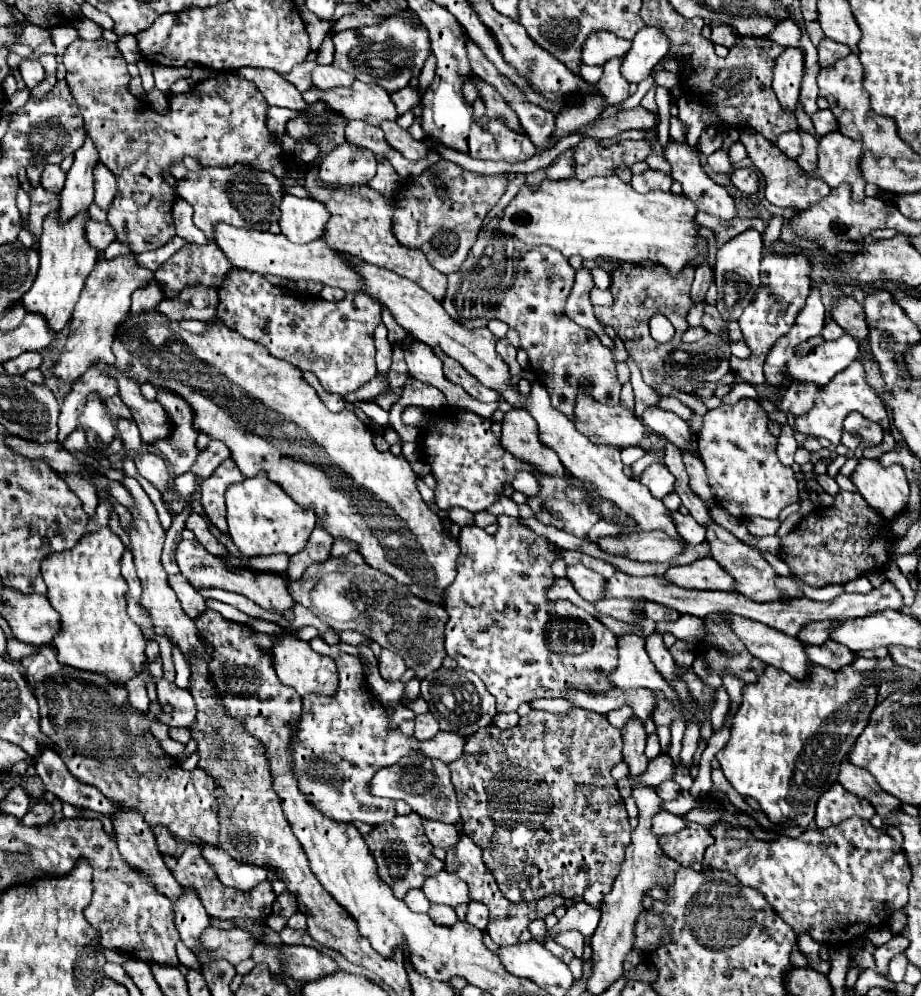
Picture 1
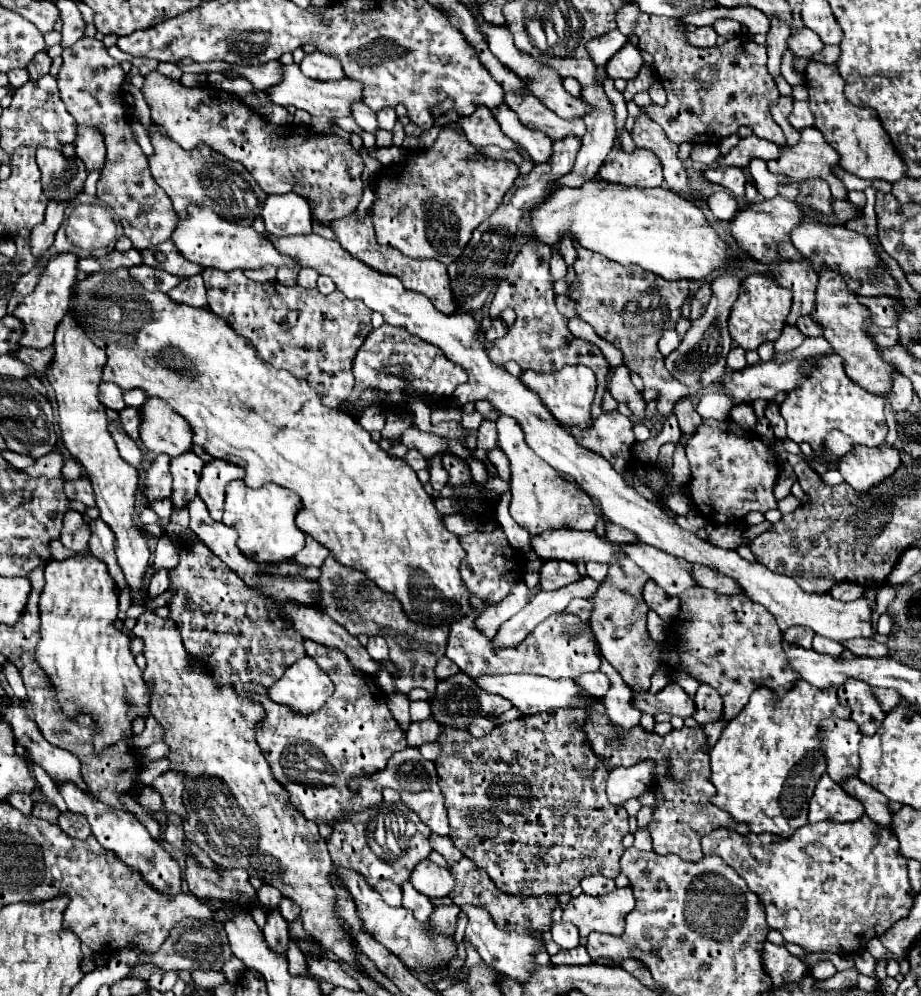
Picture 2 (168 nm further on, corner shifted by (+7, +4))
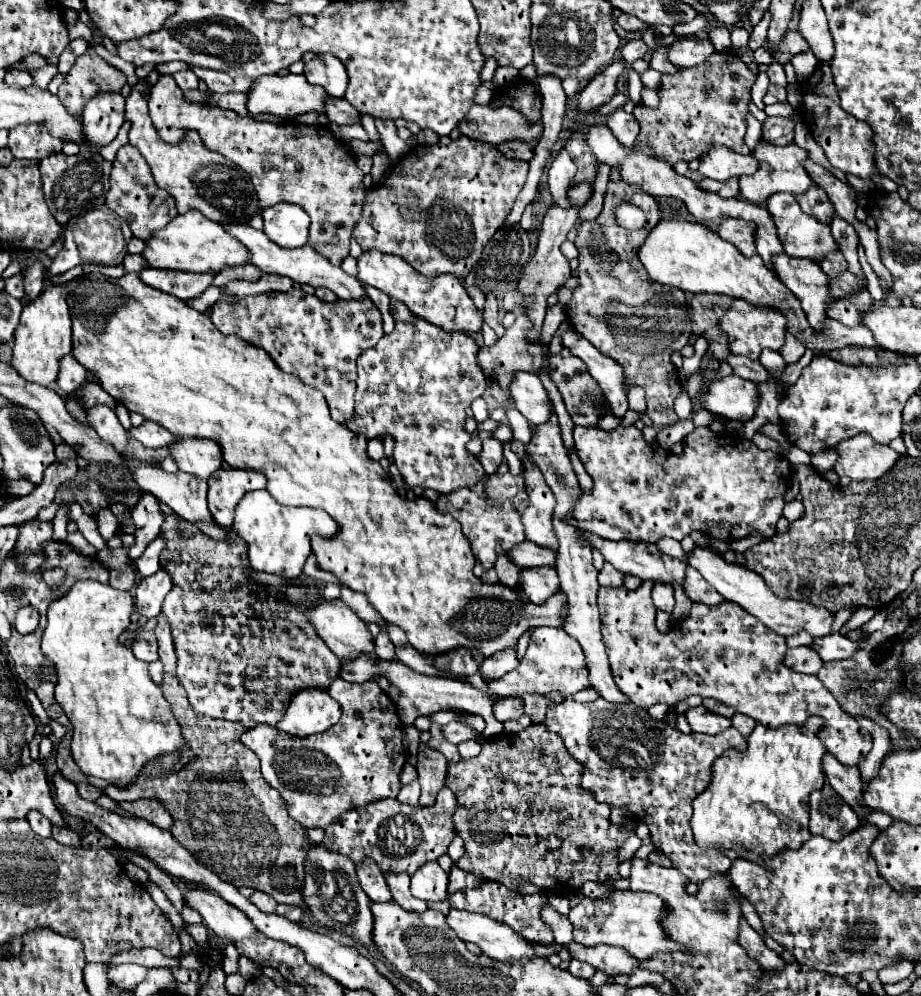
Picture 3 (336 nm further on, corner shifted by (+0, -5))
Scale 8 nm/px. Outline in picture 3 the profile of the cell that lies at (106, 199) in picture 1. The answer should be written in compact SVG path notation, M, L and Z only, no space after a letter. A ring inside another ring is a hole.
M104 92L104 94L96 94L94 98L90 98L84 106L82 112L82 120L84 120L84 134L86 134L86 148L92 152L98 152L104 144L112 142L120 130L120 126L124 124L124 98L118 92Z

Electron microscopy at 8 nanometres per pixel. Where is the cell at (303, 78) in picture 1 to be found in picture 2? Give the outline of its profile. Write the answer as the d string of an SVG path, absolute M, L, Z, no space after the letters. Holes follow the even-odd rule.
M271 61L261 67L235 67L229 71L227 77L245 77L249 79L257 89L269 89L269 85L277 85L281 81L281 63Z

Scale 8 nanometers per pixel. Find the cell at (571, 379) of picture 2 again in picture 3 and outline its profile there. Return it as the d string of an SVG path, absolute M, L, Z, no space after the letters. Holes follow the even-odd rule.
M514 374L510 382L510 396L516 402L516 410L534 426L548 422L548 418L552 416L552 402L536 374Z

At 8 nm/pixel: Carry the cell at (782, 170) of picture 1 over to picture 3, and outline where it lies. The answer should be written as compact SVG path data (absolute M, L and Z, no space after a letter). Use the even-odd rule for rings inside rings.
M836 216L832 220L830 228L832 228L832 238L836 238L836 244L840 244L840 252L848 262L848 270L852 274L858 274L860 282L864 282L864 288L866 288L868 280L866 280L864 270L862 270L862 266L858 262L858 234L856 234L854 226L848 224L844 218Z

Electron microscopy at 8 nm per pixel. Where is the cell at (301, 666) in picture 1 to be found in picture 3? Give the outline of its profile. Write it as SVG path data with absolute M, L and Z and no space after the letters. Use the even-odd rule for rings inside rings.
M322 688L300 690L294 694L284 718L276 724L278 730L304 738L328 730L340 720L342 708Z

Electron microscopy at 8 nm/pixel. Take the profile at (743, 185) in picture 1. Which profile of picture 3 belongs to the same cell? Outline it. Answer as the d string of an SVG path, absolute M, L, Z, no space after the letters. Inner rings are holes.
M704 178L700 184L698 184L702 190L708 190L708 192L714 192L722 198L736 198L740 194L738 190L738 178L728 178L724 182L716 182L716 180L708 180Z

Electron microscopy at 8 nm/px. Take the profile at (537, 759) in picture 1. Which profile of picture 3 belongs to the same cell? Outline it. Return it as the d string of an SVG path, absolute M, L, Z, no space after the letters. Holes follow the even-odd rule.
M532 724L518 734L502 732L492 736L482 744L482 752L476 758L450 764L446 786L456 794L458 808L454 824L458 836L466 844L466 854L456 862L456 866L500 882L512 890L516 890L520 878L546 892L574 892L586 880L618 880L616 850L602 850L608 846L600 846L600 840L606 838L610 828L610 806L598 804L580 788L580 774L582 764L576 762L568 754L564 742L542 724Z

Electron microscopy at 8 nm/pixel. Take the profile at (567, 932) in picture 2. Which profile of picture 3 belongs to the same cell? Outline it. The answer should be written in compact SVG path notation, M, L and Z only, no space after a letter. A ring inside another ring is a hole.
M550 904L540 908L540 918L544 918L544 924L550 926L550 930L554 934L554 940L558 944L568 944L572 940L572 924L570 924L570 920L566 916L558 914Z

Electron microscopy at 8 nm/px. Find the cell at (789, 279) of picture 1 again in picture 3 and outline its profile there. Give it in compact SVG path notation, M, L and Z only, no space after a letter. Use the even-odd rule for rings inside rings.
M732 300L726 314L718 320L718 326L726 334L728 350L732 354L740 354L740 356L748 356L750 360L758 360L764 348L780 350L780 346L784 344L784 336L786 336L786 322L788 322L786 316L780 314L778 310L756 308L744 300Z

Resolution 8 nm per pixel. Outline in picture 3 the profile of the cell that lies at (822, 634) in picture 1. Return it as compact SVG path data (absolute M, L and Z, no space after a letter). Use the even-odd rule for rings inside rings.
M808 646L788 648L788 654L784 656L784 664L792 666L792 670L802 674L816 674L822 668L822 660Z

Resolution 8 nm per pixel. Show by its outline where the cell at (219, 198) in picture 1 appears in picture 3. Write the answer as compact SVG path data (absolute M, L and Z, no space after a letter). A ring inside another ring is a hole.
M140 80L136 86L132 86L130 96L126 98L124 120L130 122L128 142L136 146L148 162L154 182L176 198L178 212L184 214L190 208L196 208L214 222L246 222L250 214L258 212L260 208L256 190L248 174L244 174L234 162L226 160L222 154L208 150L196 132L188 130L180 144L168 144L158 136L148 114L148 94L150 84L146 80Z

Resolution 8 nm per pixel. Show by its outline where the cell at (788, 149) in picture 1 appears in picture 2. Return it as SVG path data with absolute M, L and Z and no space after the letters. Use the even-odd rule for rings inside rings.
M749 135L741 139L725 157L719 157L719 165L735 165L735 167L745 167L753 157L771 161L781 155L781 145L773 145L773 141L759 139L757 135Z

